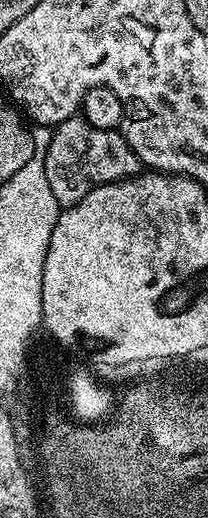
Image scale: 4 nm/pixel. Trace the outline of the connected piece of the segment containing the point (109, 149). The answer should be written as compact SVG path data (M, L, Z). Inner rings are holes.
M75 115L57 124L51 143L43 154L46 179L62 209L73 207L102 184L116 183L139 174L140 162L119 130L100 130Z

